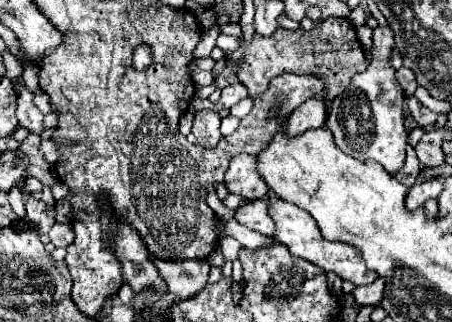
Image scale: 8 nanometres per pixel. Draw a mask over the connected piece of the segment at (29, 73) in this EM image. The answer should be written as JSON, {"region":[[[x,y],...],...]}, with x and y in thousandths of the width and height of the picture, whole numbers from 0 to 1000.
{"region":[[[58,202],[58,208],[53,208],[49,245],[53,245],[58,270],[62,270],[75,295],[93,295],[93,289],[97,289],[97,283],[88,283],[88,270],[84,270],[84,227],[80,227],[80,208],[75,208],[75,202]]]}

